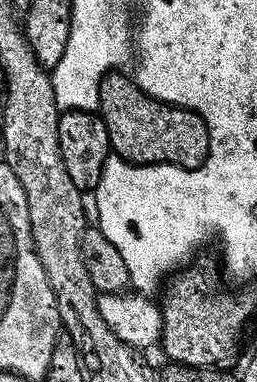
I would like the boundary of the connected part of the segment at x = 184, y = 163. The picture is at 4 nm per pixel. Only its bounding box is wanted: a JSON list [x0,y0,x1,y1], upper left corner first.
[97,71,207,169]

